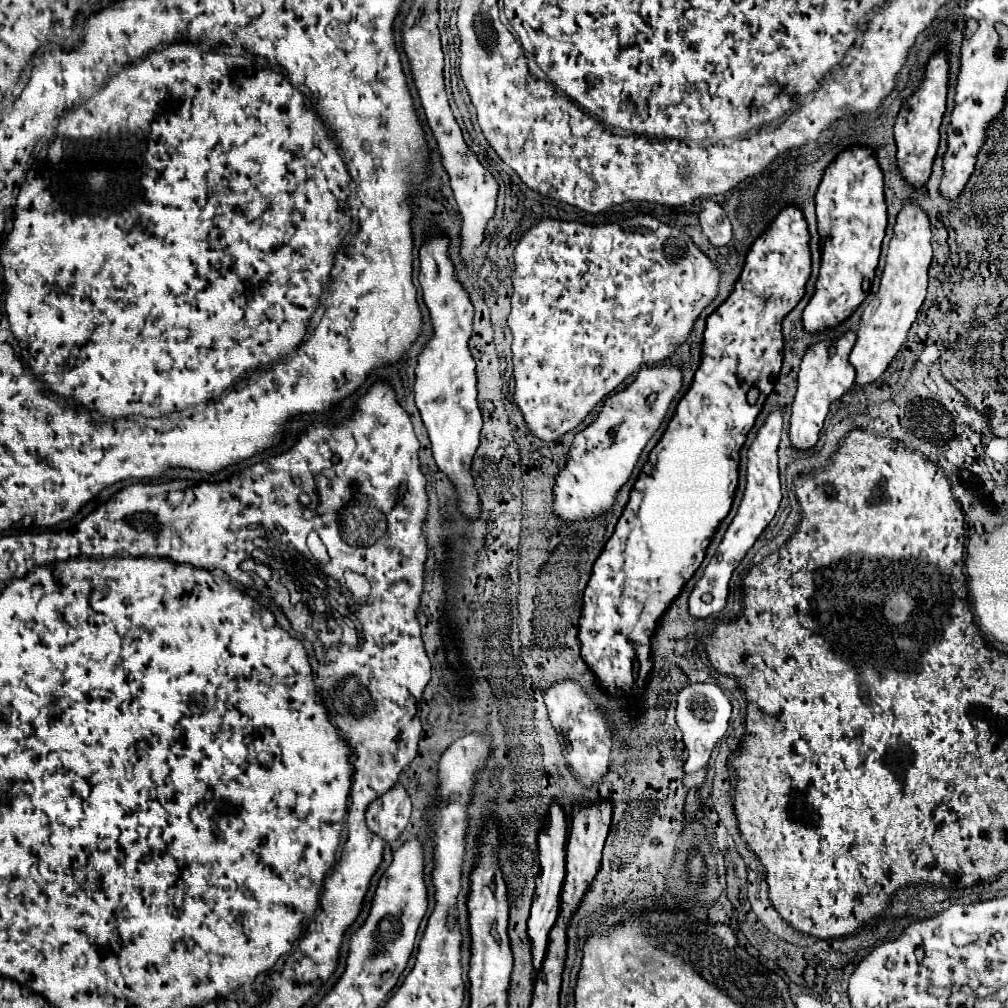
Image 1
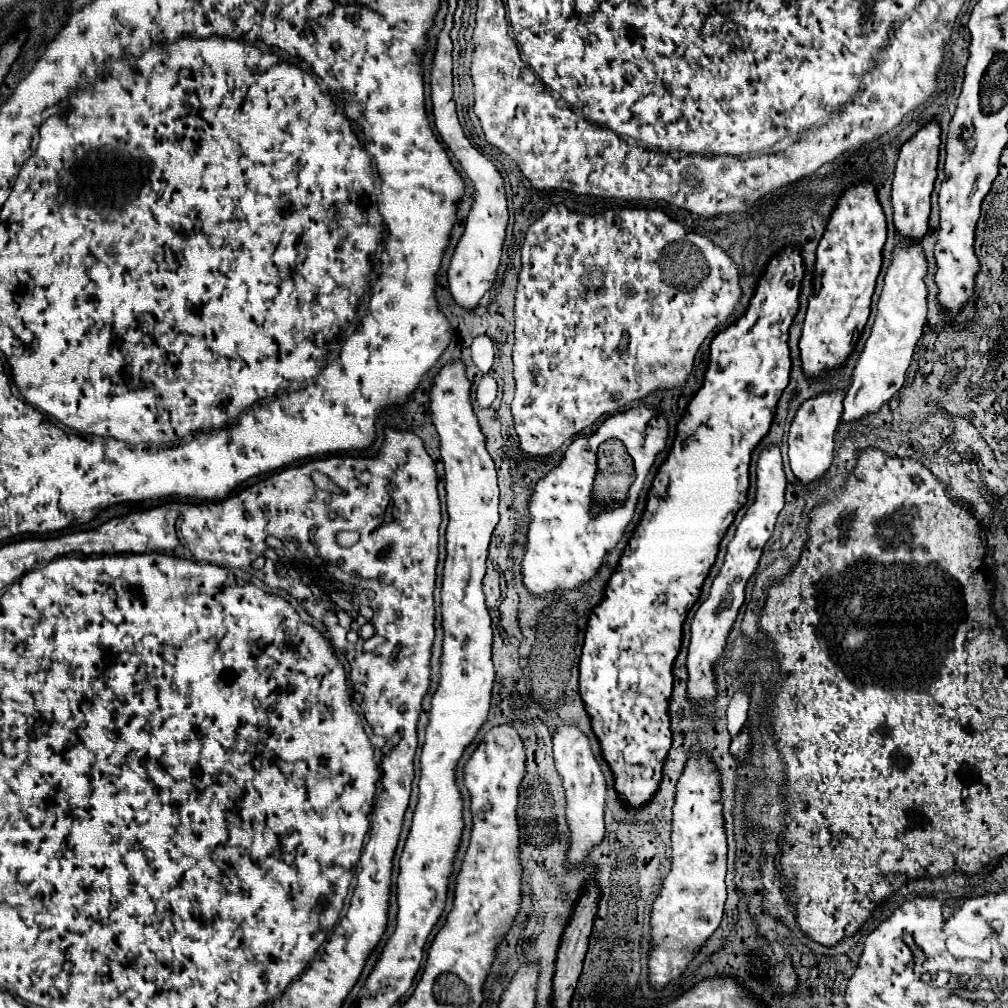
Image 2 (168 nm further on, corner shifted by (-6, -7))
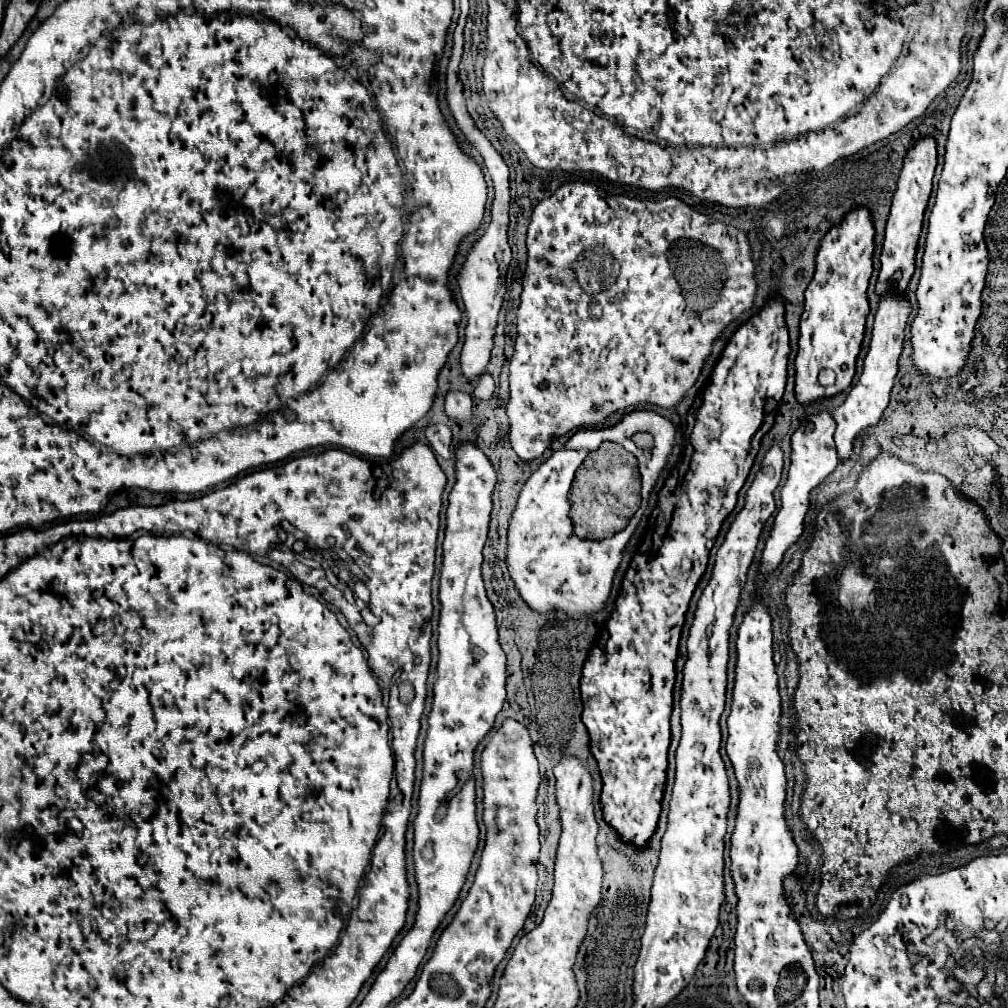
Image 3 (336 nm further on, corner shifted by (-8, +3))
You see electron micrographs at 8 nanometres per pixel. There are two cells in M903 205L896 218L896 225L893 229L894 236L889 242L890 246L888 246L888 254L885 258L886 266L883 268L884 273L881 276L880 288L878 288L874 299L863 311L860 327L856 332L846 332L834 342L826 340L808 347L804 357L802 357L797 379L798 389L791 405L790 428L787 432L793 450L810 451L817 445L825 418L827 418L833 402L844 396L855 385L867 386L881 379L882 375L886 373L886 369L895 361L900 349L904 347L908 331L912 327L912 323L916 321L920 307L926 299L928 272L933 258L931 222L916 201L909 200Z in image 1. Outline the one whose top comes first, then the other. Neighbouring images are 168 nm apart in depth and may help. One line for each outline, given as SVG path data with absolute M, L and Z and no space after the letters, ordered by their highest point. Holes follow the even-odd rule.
M907 201L896 218L894 236L888 246L886 266L880 288L863 311L849 362L856 372L855 385L867 386L881 379L906 343L908 331L916 321L927 296L928 272L933 258L929 217L916 201Z
M848 331L834 342L826 340L808 347L802 357L797 379L798 389L791 405L790 428L787 432L793 450L810 451L817 445L829 408L855 387L856 372L849 362L855 340L856 333Z

